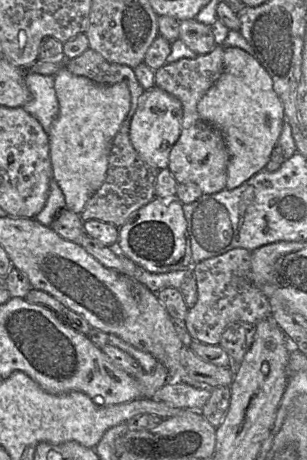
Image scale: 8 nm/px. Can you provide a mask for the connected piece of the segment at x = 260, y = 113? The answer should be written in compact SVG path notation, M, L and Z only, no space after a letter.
M224 47L222 73L199 101L197 111L202 120L218 128L224 137L229 156L227 190L241 186L265 169L282 131L284 109L280 98L273 89L271 77L253 55L238 47Z

